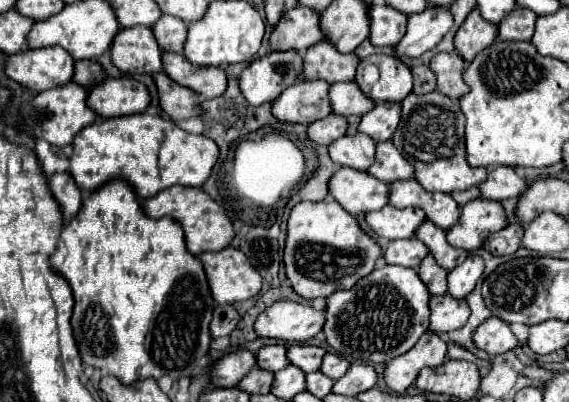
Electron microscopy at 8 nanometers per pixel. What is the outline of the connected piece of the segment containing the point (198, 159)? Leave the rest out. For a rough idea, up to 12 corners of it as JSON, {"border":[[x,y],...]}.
{"border":[[144,112],[74,138],[90,192],[122,178],[140,198],[210,178],[220,150]]}

